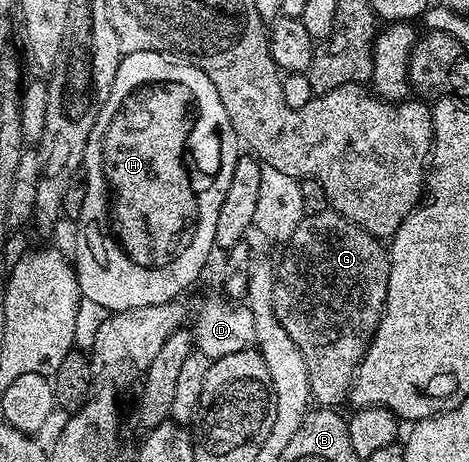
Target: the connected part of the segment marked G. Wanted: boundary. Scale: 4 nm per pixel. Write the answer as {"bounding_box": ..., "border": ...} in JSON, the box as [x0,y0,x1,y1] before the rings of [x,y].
{"bounding_box":[275,209,389,409],"border":[[[332,209],[314,211],[303,216],[299,225],[295,225],[295,233],[291,233],[284,251],[285,256],[282,257],[281,264],[276,264],[275,267],[275,317],[279,317],[279,325],[287,329],[291,341],[299,345],[303,361],[307,361],[312,402],[333,409],[341,405],[337,403],[346,402],[353,376],[357,374],[357,366],[365,358],[365,351],[381,323],[381,316],[385,313],[389,253],[386,244],[377,236],[367,233]]]}

